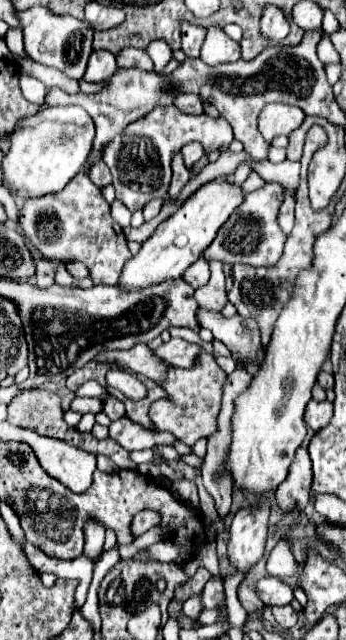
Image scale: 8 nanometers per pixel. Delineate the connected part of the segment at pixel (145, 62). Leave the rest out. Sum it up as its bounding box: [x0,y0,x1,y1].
[117,48,153,72]

